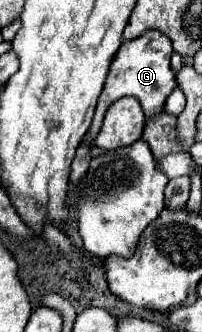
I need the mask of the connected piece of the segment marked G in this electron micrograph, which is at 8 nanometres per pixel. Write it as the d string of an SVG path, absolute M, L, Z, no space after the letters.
M146 31L144 35L140 35L140 39L122 43L122 47L118 49L118 53L110 65L110 73L108 73L104 91L96 105L94 121L88 129L88 133L84 135L84 143L94 143L94 137L98 135L98 131L102 127L106 109L120 97L126 97L126 95L136 97L146 115L156 115L156 111L164 109L166 97L172 93L172 89L176 89L176 77L170 67L170 55L172 55L172 41L166 35L160 35L160 31Z

